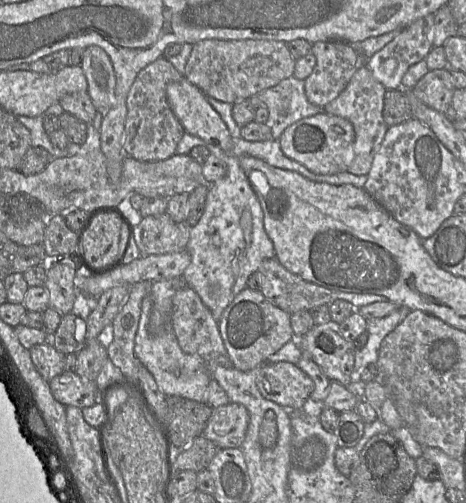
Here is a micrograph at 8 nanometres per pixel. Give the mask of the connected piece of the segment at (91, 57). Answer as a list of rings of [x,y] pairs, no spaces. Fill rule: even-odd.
[[[89,46],[83,51],[81,67],[87,79],[87,92],[97,111],[104,115],[115,99],[116,76],[107,53],[99,46]]]

